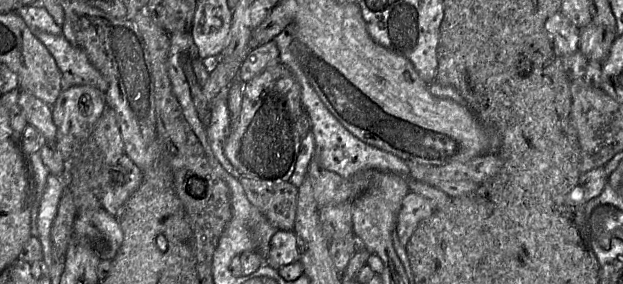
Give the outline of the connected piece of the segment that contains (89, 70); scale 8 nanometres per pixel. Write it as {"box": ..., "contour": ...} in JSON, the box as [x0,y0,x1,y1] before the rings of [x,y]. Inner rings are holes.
{"box":[30,29,108,93],"contour":[[[30,29],[47,48],[62,73],[62,87],[91,85],[106,93],[108,83],[89,61],[87,54],[73,46],[62,34],[52,35],[38,29]]]}

